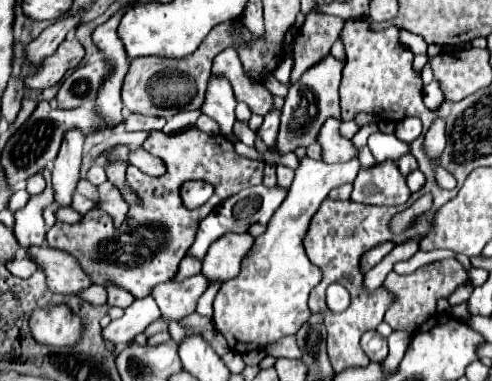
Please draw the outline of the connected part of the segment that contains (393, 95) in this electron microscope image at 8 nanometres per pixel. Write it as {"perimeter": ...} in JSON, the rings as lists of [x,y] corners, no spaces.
{"perimeter":[[[369,19],[345,21],[341,39],[347,51],[347,65],[341,81],[341,121],[351,121],[357,113],[371,113],[379,117],[379,111],[383,111],[383,119],[419,117],[423,121],[423,131],[427,131],[431,125],[431,109],[427,109],[421,99],[423,81],[419,71],[413,69],[413,53],[403,47],[397,37],[397,27],[373,31]]]}

